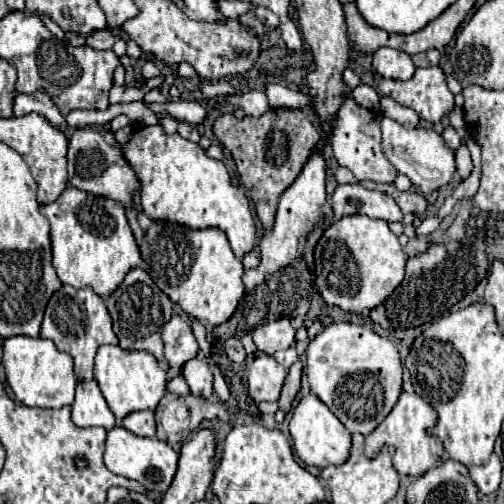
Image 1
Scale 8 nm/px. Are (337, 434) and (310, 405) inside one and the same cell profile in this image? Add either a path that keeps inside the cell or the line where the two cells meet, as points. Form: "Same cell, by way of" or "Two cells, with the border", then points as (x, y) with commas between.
Same cell, by way of (328, 438)

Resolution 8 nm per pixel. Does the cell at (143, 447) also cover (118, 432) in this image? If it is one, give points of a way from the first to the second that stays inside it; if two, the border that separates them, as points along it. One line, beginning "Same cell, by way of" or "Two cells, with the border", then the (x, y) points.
Same cell, by way of (130, 440)

